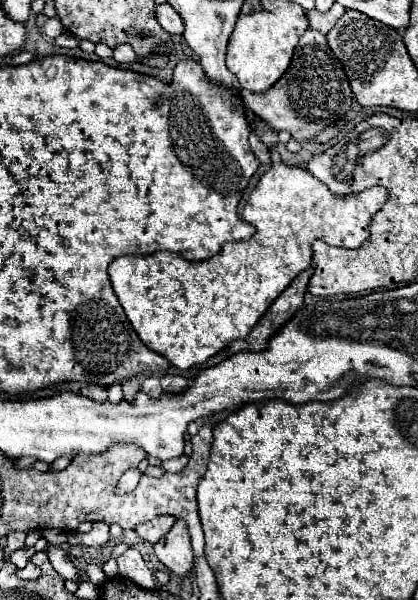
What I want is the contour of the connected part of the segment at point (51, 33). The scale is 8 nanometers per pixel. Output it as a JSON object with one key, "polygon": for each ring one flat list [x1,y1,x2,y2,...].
{"polygon":[[52,17,45,22,42,30,48,37,55,39,62,31,64,31,64,27,62,27,62,23,60,23,58,17]]}

